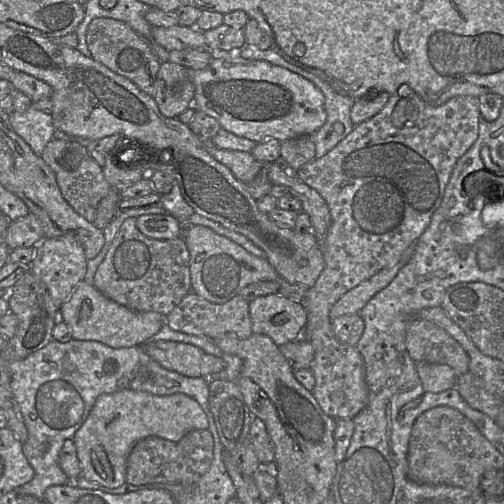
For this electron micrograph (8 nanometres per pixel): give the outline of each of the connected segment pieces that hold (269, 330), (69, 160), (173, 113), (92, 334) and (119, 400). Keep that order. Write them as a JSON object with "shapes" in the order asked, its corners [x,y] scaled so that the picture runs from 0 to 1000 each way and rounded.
{"shapes":[[[[548,583],[498,595],[494,623],[500,659],[536,669],[552,687],[593,673],[609,639],[597,599]]],[[[107,272],[91,288],[81,313],[107,341],[125,393],[157,427],[185,442],[194,409],[220,369],[202,331],[185,315],[173,294],[155,282]]],[[[335,121],[319,125],[304,196],[317,222],[335,234],[351,234],[383,210],[385,169],[375,155],[373,137]]],[[[159,560],[131,599],[117,611],[117,635],[139,653],[151,675],[188,675],[224,690],[282,687],[325,647],[329,627],[313,619],[278,619],[212,591],[185,563]]],[[[260,772],[200,782],[175,827],[145,865],[163,946],[212,968],[234,968],[250,958],[254,905],[264,885],[292,867],[355,875],[381,853],[413,851],[413,829],[383,790],[349,780],[304,784]]]]}

